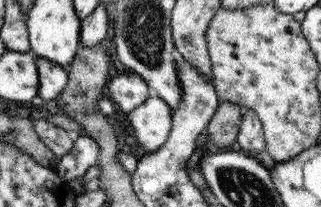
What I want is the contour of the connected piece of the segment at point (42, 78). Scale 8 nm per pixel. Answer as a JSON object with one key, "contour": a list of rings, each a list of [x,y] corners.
{"contour":[[[36,57],[36,65],[39,73],[40,88],[38,88],[38,101],[50,101],[56,99],[64,91],[68,83],[67,70],[52,61]]]}

